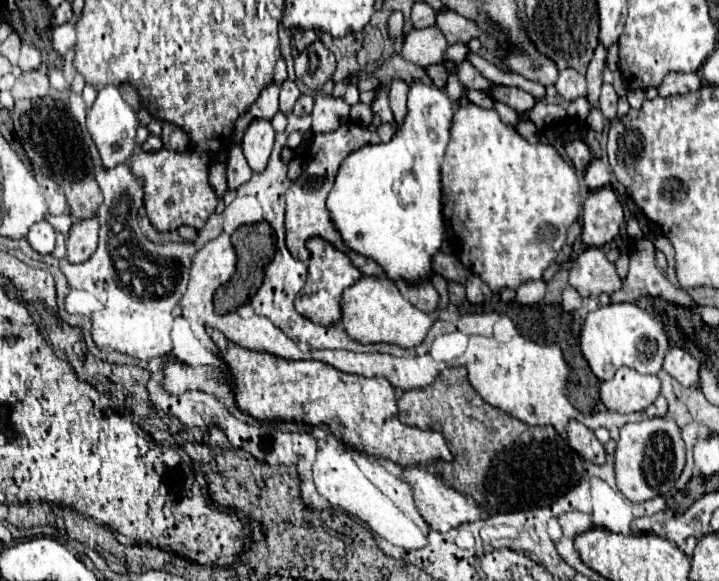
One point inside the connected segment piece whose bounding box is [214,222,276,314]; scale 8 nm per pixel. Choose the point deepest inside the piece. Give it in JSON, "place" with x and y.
{"place":[256,243]}

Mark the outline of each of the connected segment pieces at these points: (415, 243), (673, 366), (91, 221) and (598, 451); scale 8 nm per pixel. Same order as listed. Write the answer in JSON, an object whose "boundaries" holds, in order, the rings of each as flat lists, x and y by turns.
{"boundaries":[[[412,82,408,96,408,114,402,126,394,132,390,142,364,144,356,152,342,160,336,174,334,188,328,194,326,208,340,232,344,244,354,252,368,256,384,268,390,280,430,280,432,258,440,252,444,240,444,218,442,218,442,182,440,166,446,144,450,140,452,116,460,106,460,100,452,100,446,90]],[[673,346,668,350,664,358,664,370,676,378,684,386,698,386,698,370,700,370,700,360,692,358,686,350]],[[88,218,88,220,80,220,72,224,68,242,66,242,68,262,72,264,86,262,94,254,96,246,98,246,98,220,96,218]],[[570,420,570,424,568,424,568,444,584,460,594,462,594,464,604,464,604,458,606,458,604,446,598,442,594,432,590,428,586,428,582,422]]]}

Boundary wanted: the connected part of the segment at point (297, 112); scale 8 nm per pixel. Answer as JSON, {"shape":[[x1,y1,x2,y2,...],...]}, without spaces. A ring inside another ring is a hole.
{"shape":[[300,96,296,100,296,106,292,110,294,116,304,116,304,114,310,114,312,112,312,106,314,106,314,98,312,96]]}

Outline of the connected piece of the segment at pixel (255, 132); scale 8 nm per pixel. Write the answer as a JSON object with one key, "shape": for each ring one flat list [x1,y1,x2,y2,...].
{"shape":[[254,120,242,140,244,156,252,168,252,172,264,172,270,152,274,146,274,128,268,120]]}

